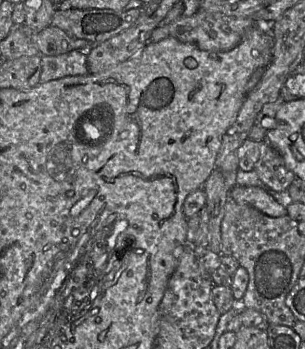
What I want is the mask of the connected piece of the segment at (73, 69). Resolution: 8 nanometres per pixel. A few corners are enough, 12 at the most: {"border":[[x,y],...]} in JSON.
{"border":[[87,51],[41,56],[39,83],[88,73]]}

